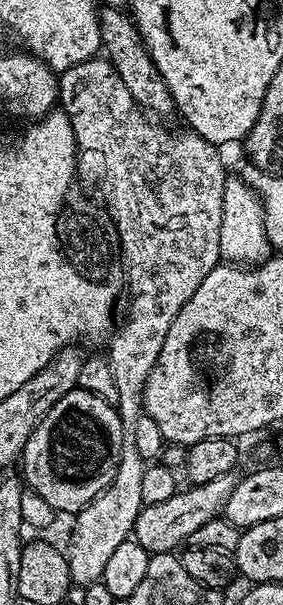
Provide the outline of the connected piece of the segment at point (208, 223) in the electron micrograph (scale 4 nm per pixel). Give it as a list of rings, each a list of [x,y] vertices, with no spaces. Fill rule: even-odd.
[[[95,58],[88,62],[80,62],[80,66],[72,66],[67,72],[61,73],[58,82],[58,99],[60,101],[61,111],[66,113],[66,116],[72,122],[72,130],[74,131],[74,140],[83,153],[97,153],[101,163],[100,168],[106,171],[106,200],[108,205],[109,216],[113,221],[116,229],[117,243],[122,243],[122,264],[126,267],[125,283],[130,288],[130,309],[126,312],[126,320],[117,325],[113,334],[109,337],[110,348],[108,350],[108,360],[110,362],[110,370],[112,372],[112,380],[116,390],[115,407],[118,410],[118,416],[121,418],[122,442],[120,454],[120,466],[117,467],[116,478],[112,480],[108,487],[84,507],[74,517],[74,524],[68,538],[68,544],[64,546],[67,560],[69,562],[69,576],[71,583],[78,588],[83,588],[88,585],[96,584],[101,581],[103,576],[105,563],[108,562],[110,555],[120,546],[121,542],[131,537],[133,526],[136,518],[139,516],[139,511],[143,508],[141,497],[141,479],[146,469],[146,462],[140,458],[136,447],[136,427],[144,414],[142,406],[143,386],[147,382],[148,374],[151,373],[152,366],[155,365],[156,359],[159,357],[160,350],[163,349],[166,341],[168,329],[172,326],[172,322],[176,320],[176,316],[180,314],[180,310],[184,306],[184,302],[188,302],[188,298],[192,298],[192,294],[196,294],[196,286],[200,286],[200,282],[204,282],[204,278],[208,278],[208,274],[222,260],[220,254],[220,214],[224,214],[224,186],[228,179],[226,173],[226,164],[222,161],[219,145],[208,142],[203,136],[198,136],[189,130],[183,132],[169,132],[166,128],[161,128],[161,123],[155,122],[147,113],[139,108],[138,103],[132,98],[132,94],[128,94],[128,86],[124,86],[124,81],[120,78],[120,74],[116,74],[116,70],[110,65],[109,60],[105,58]]]

